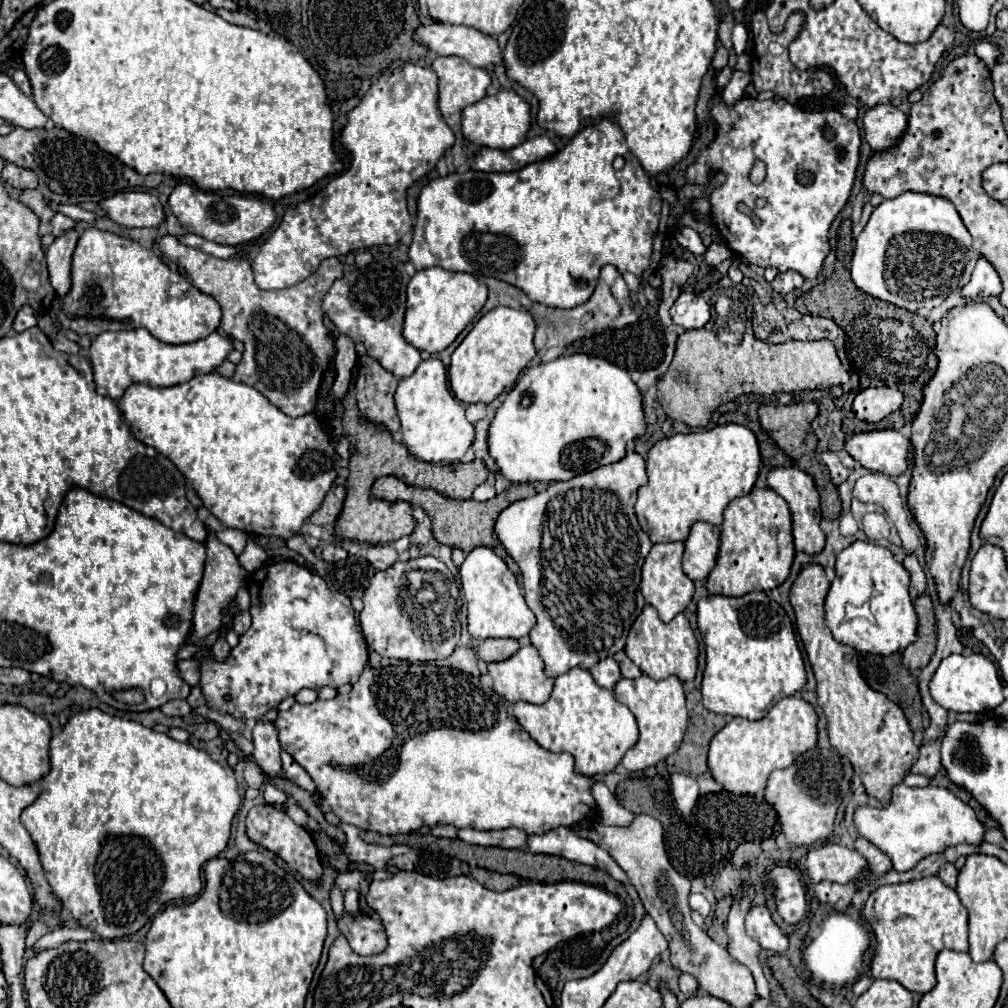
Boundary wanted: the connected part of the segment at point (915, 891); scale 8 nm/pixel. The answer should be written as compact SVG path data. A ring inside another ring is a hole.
M936 875L876 887L866 899L862 915L876 937L871 976L898 981L908 991L928 993L934 989L934 961L942 949L968 951L968 911L960 903L958 893L946 887Z

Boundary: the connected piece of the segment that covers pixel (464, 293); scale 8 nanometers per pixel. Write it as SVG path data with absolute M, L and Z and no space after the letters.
M426 267L416 271L408 283L404 339L418 351L440 353L444 351L464 327L480 313L486 303L488 287L470 273L452 273L442 267Z

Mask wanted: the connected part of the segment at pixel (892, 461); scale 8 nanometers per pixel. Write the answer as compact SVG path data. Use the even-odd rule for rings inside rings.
M896 429L854 433L844 441L846 453L862 467L884 475L900 475L906 469L912 443Z

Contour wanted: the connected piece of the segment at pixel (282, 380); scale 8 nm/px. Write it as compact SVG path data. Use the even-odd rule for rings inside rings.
M172 235L160 237L158 249L188 273L196 289L218 301L222 309L218 329L244 343L244 359L240 365L236 365L232 379L260 391L288 417L310 413L316 405L316 391L322 373L328 367L328 359L334 355L334 343L324 325L322 299L332 283L342 275L340 259L324 259L316 273L294 287L262 291L256 287L250 263L246 259L224 261L200 249L186 247Z

